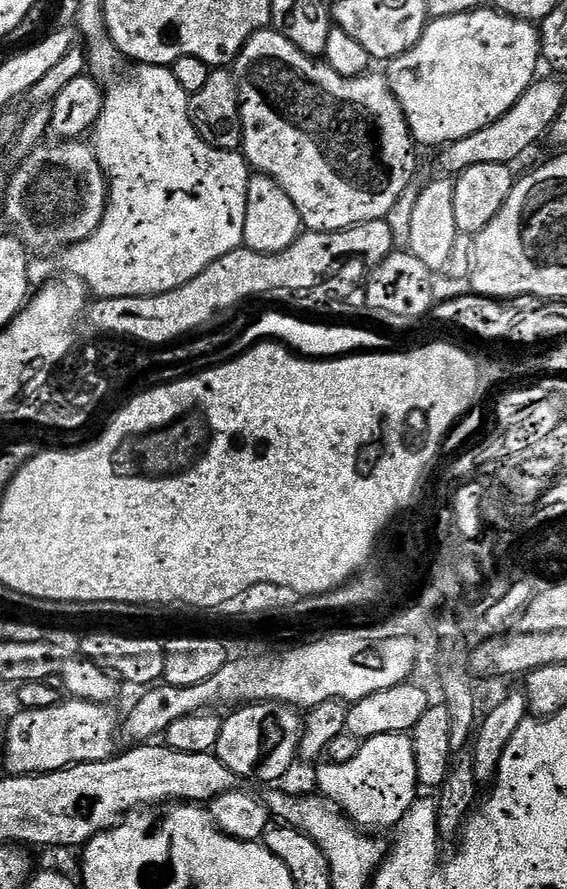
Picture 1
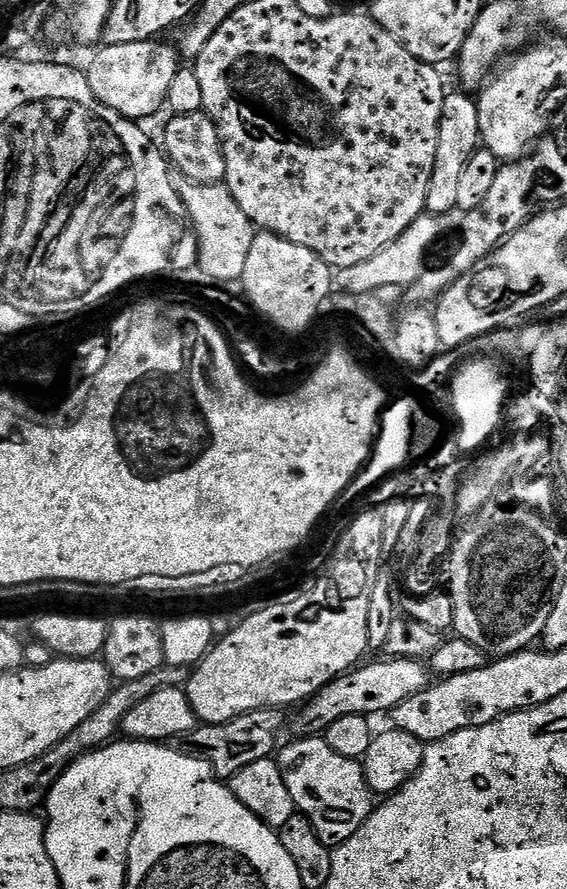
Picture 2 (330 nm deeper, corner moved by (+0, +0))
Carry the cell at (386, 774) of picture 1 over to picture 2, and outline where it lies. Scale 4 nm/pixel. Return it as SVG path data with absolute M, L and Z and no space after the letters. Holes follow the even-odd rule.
M296 738L279 749L278 763L282 770L282 778L286 778L286 787L290 789L290 798L294 798L297 813L305 816L316 831L328 842L348 840L368 820L374 807L374 794L368 789L364 777L364 765L360 760L351 760L334 750L323 738Z

